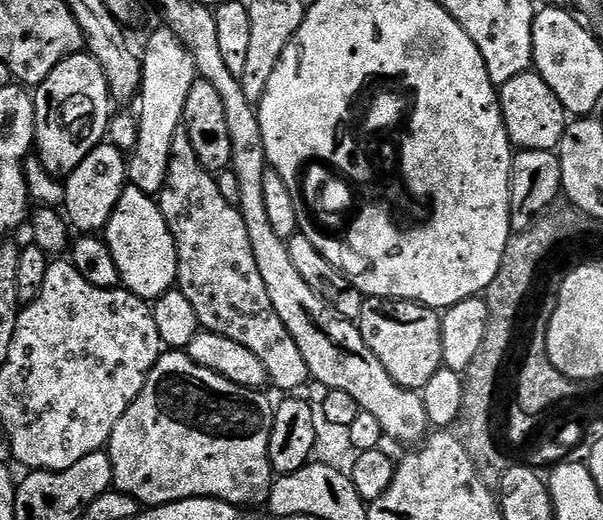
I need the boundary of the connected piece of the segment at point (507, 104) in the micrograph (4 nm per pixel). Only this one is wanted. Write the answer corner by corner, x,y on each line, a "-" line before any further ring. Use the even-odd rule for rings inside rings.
535,70
522,73
498,88
498,94
506,133
513,148
522,151
556,151
559,148
570,119
562,101
554,97
554,89
546,85
541,75

